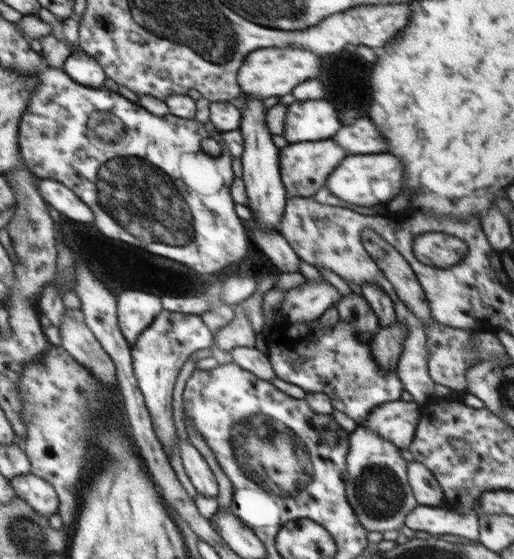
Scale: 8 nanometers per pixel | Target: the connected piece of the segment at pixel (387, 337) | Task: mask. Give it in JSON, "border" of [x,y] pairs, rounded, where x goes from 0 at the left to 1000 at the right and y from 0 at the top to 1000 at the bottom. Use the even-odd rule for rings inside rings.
{"border":[[[770,574],[770,580],[755,587],[739,587],[720,610],[722,637],[743,662],[763,665],[772,660],[776,639],[786,628],[790,599],[794,599],[790,581]]]}

